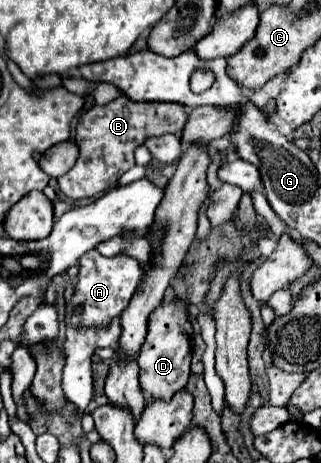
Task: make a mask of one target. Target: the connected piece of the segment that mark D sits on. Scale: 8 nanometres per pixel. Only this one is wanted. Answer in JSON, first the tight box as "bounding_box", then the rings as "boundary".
{"bounding_box":[138,302,192,400],"boundary":[[[184,302],[170,304],[170,314],[160,314],[160,308],[154,310],[148,322],[146,340],[138,352],[140,366],[140,388],[152,400],[170,400],[176,392],[184,390],[190,376],[190,334],[192,326],[184,312]]]}

